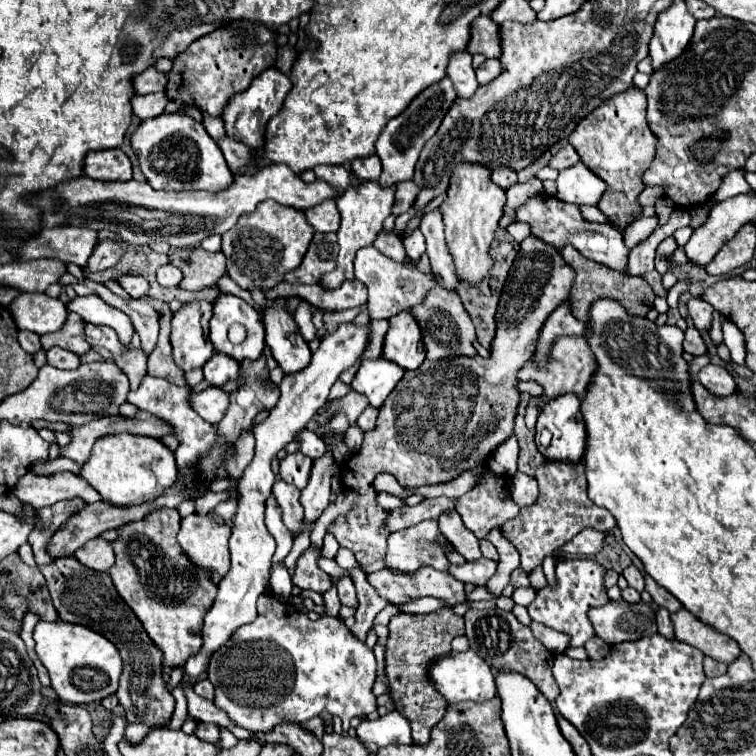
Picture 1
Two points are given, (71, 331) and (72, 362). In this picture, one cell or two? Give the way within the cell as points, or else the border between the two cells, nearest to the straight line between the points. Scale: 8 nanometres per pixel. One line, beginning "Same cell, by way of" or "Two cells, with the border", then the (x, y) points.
Two cells, with the border (46, 352), (51, 347), (59, 346), (63, 347), (63, 349), (71, 350), (73, 351), (73, 353), (76, 353), (80, 356)

